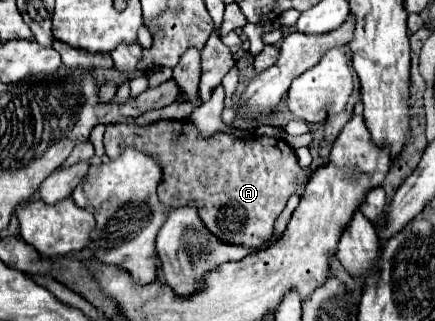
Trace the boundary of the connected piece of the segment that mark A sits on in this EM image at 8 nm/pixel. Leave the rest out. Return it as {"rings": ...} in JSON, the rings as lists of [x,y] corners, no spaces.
{"rings":[[[135,120],[111,124],[103,142],[109,158],[117,158],[125,146],[133,146],[159,160],[163,182],[157,192],[167,206],[195,204],[205,226],[217,238],[251,248],[259,248],[273,238],[273,222],[283,204],[291,194],[303,190],[311,174],[311,170],[299,166],[293,148],[281,138],[235,138],[227,132],[205,138],[189,120],[157,120],[147,126],[139,126]]]}

